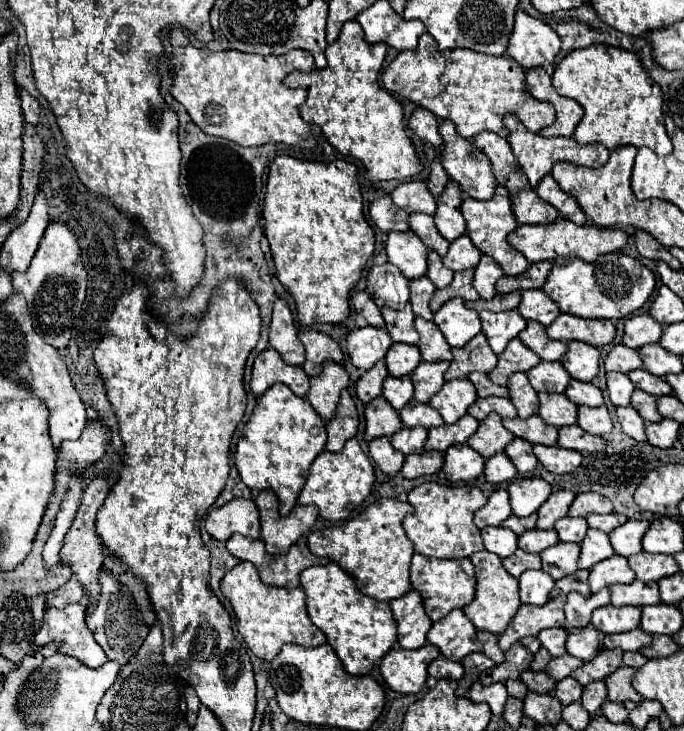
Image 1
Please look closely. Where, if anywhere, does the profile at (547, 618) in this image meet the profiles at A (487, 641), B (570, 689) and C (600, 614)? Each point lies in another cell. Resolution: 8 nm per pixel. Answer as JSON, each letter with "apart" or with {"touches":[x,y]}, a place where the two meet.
{"A":{"touches":[499,645]},"B":"apart","C":"apart"}

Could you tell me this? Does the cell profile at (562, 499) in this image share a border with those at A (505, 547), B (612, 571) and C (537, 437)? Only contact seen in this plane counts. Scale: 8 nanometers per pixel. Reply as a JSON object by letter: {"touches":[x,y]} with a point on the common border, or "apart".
{"A":"apart","B":"apart","C":"apart"}

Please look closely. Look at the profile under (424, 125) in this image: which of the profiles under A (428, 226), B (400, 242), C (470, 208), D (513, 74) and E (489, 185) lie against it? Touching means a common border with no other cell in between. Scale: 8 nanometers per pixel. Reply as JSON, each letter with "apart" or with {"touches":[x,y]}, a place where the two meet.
{"A":"apart","B":"apart","C":"apart","D":{"touches":[429,111]},"E":{"touches":[439,134]}}

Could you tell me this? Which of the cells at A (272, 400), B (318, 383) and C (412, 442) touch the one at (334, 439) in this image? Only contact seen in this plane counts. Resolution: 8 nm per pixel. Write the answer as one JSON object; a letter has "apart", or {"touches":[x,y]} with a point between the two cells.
{"A":{"touches":[326,434]},"B":{"touches":[336,405]},"C":"apart"}

